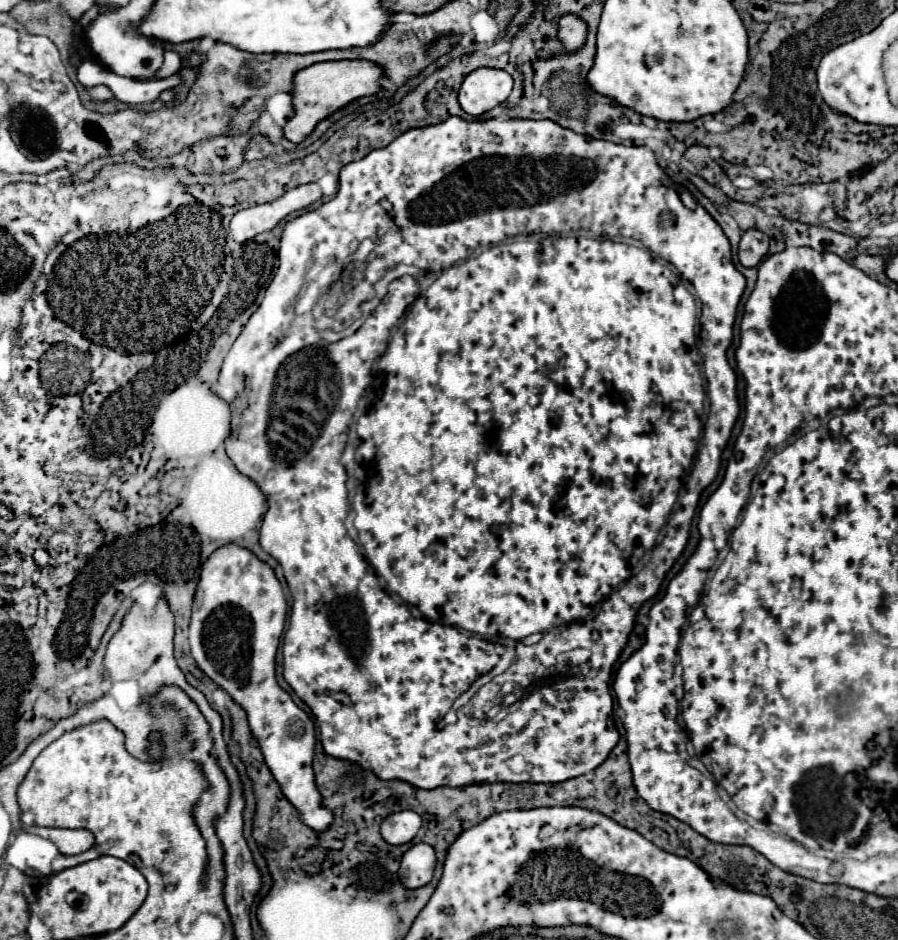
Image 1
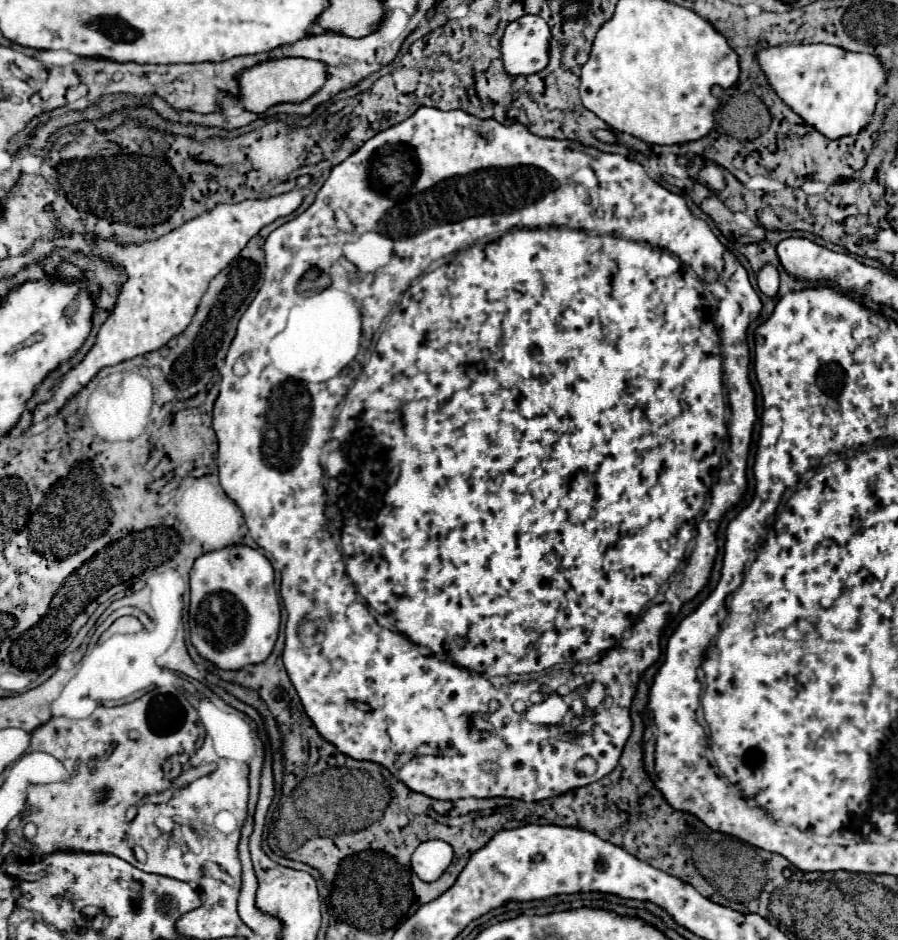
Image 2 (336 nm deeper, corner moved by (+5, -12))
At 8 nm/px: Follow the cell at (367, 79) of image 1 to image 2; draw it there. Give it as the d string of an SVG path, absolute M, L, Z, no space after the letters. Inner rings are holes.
M279 59L279 61L267 61L257 67L251 67L249 71L243 71L239 75L239 103L253 113L265 113L273 105L281 103L303 103L309 97L313 97L327 81L327 65L321 61L311 59Z

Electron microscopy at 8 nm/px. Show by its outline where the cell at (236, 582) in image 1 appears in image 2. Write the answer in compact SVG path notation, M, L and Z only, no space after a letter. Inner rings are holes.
M231 545L221 551L211 551L201 555L191 569L191 607L189 607L189 627L191 643L197 653L211 661L215 667L225 671L239 671L249 663L263 663L277 641L281 623L279 597L273 585L273 567L269 559L251 547Z

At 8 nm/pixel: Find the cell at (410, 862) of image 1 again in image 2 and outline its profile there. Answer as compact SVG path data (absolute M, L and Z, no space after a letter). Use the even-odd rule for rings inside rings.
M425 841L421 843L413 857L411 857L411 867L415 875L421 881L437 881L443 871L451 865L453 861L453 849L445 841Z

